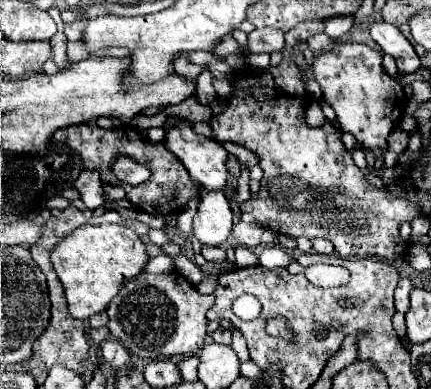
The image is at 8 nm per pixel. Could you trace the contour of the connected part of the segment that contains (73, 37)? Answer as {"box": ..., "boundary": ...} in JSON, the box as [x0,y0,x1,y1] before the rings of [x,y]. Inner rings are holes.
{"box":[66,21,86,41],"boundary":[[[74,21],[66,25],[66,37],[68,41],[82,41],[82,33],[86,29],[86,21]]]}

